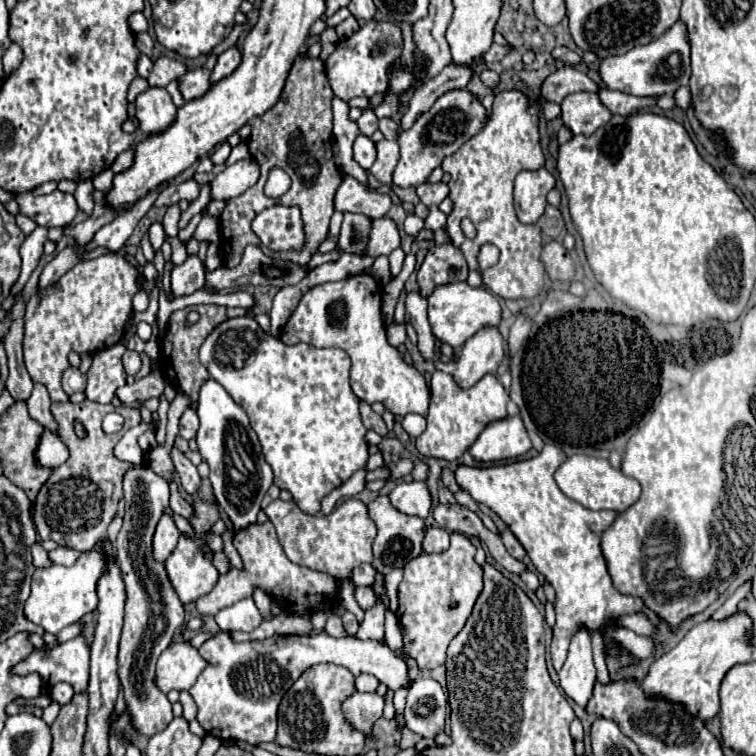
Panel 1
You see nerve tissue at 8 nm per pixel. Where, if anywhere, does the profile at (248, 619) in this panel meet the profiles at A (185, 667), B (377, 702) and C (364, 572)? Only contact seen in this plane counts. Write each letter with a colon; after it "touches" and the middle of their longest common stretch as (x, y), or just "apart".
A: apart
B: apart
C: apart

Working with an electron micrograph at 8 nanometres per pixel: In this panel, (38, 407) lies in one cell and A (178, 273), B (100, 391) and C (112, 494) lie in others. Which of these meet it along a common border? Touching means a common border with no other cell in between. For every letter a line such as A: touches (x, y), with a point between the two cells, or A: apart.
A: apart
B: apart
C: touches (52, 416)

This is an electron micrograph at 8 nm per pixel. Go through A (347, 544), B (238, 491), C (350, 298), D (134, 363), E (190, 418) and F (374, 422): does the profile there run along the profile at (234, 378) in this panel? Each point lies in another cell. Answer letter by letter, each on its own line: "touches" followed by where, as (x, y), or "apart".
A: touches (302, 510)
B: touches (250, 424)
C: touches (327, 347)
D: apart
E: apart
F: touches (361, 417)

